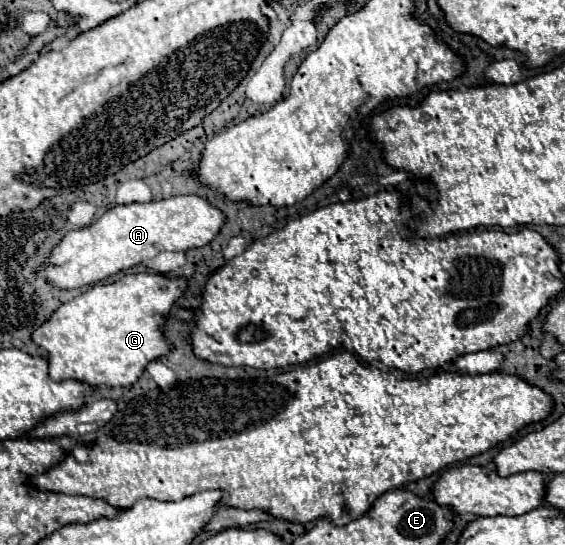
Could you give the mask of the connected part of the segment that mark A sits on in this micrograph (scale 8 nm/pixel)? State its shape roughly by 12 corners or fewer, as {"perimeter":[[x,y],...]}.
{"perimeter":[[198,195],[116,205],[68,231],[40,275],[96,285],[160,251],[208,245],[226,215]]}

